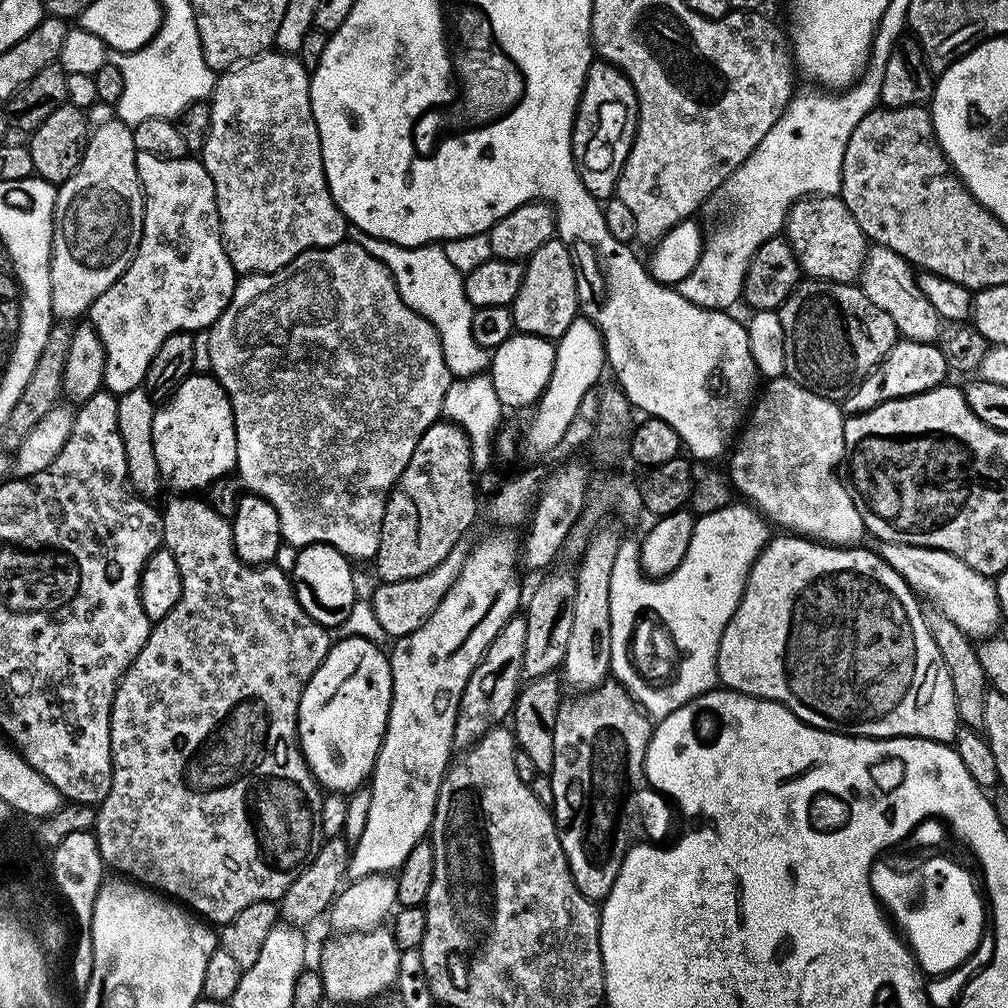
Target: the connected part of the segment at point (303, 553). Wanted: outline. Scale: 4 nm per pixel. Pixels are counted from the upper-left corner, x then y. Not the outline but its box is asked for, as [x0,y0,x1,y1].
[290,544,356,630]

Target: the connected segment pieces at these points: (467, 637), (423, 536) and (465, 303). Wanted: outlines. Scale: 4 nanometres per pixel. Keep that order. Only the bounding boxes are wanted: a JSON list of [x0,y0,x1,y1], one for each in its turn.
[[348,536,522,881],[374,422,477,583],[362,236,489,378]]

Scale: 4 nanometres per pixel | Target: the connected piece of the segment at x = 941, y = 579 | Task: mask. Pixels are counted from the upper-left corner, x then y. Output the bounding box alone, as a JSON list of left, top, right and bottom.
[878,543,1000,641]

